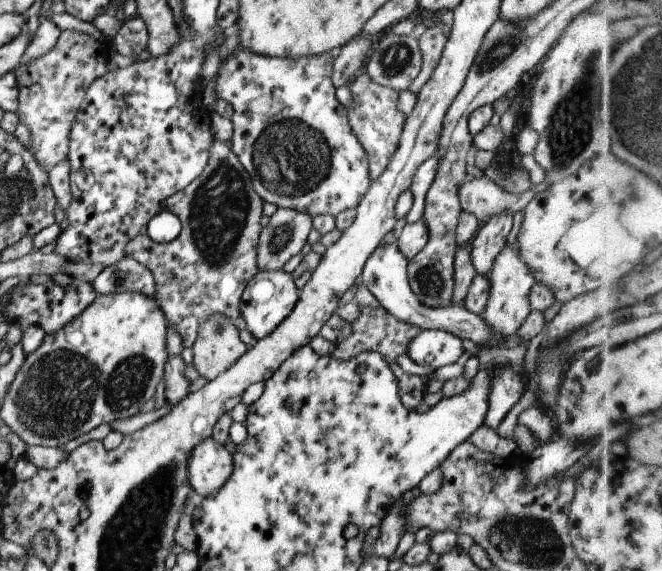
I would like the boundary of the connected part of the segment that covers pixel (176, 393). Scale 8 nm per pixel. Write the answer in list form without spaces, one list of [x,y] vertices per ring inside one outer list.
[[[170,356],[164,366],[165,400],[168,406],[176,406],[190,394],[190,380],[185,377],[186,364],[181,356]]]

